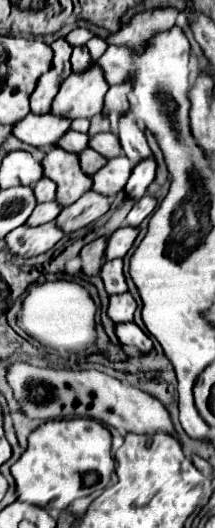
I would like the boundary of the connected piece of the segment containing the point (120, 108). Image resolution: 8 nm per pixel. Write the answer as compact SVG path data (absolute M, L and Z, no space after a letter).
M130 82L118 84L118 86L110 86L110 90L106 92L106 104L104 104L104 112L116 110L116 114L122 114L128 110L128 100L126 94L132 90Z

